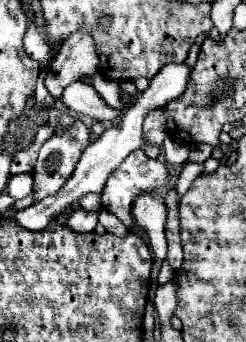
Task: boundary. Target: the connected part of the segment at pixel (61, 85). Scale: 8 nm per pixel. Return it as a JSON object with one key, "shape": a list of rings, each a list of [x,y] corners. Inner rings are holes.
{"shape":[[[80,30],[62,42],[54,62],[46,74],[46,88],[52,98],[60,98],[64,88],[80,76],[94,76],[98,72],[98,52],[88,32]]]}

